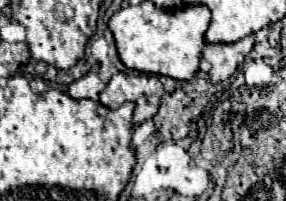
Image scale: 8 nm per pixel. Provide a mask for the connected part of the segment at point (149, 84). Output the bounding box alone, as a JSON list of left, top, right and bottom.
[100,72,164,124]

